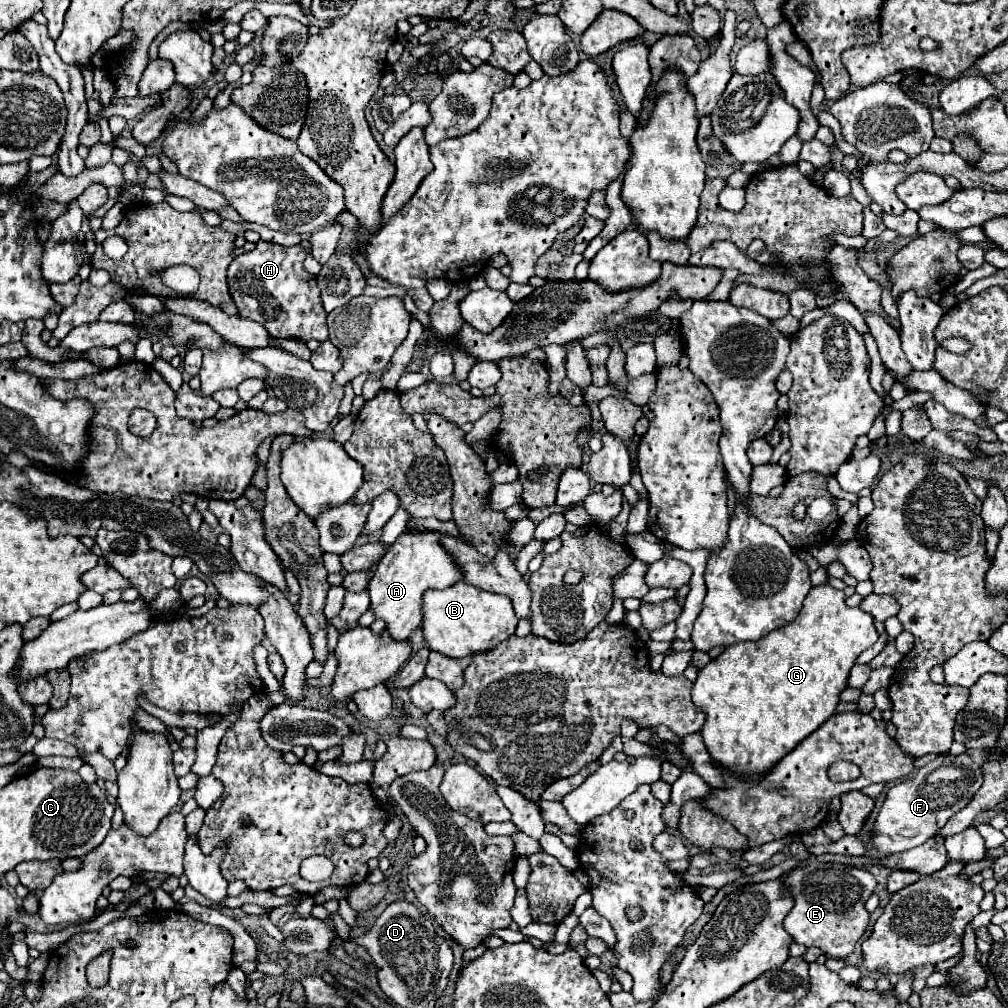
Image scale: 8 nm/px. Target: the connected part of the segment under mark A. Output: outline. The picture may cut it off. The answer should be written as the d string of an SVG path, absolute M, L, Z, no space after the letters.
M405 531L389 547L387 555L381 559L373 579L369 581L371 605L377 619L385 619L387 631L393 639L407 639L423 619L423 593L427 589L445 589L463 579L463 571L453 561L451 553L441 545L441 539L449 537L445 531Z

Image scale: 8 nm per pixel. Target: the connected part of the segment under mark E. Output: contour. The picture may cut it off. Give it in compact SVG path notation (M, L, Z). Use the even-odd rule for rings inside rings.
M811 863L809 867L793 869L785 877L785 883L795 899L795 907L783 921L785 931L797 943L819 947L835 959L851 955L869 925L865 901L875 891L875 877L865 869L843 867L839 863Z

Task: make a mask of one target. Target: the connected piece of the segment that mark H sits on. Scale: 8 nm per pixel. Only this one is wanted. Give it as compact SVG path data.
M259 241L255 251L235 257L227 269L227 283L239 317L261 323L269 335L281 339L327 341L327 313L319 299L321 291L317 279L305 271L303 261L305 249L301 245L281 247L267 241Z

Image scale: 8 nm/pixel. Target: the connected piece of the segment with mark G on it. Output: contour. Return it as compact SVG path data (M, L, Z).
M819 585L805 597L803 609L795 623L771 631L759 641L727 647L717 659L699 671L691 693L695 709L705 713L705 723L699 733L711 761L743 781L759 783L771 767L777 765L777 761L791 753L807 735L811 735L835 713L839 695L847 689L849 671L855 665L855 659L877 639L879 633L871 615L859 607L847 607L843 591L837 591L831 585Z

